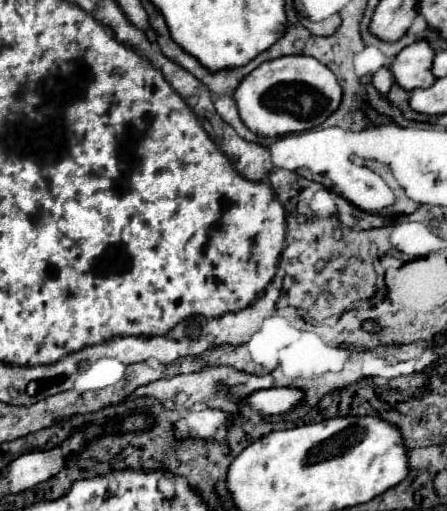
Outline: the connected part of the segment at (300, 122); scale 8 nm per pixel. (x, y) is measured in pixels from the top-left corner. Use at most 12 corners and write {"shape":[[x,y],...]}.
{"shape":[[309,55],[259,65],[235,93],[263,137],[321,125],[341,101]]}

